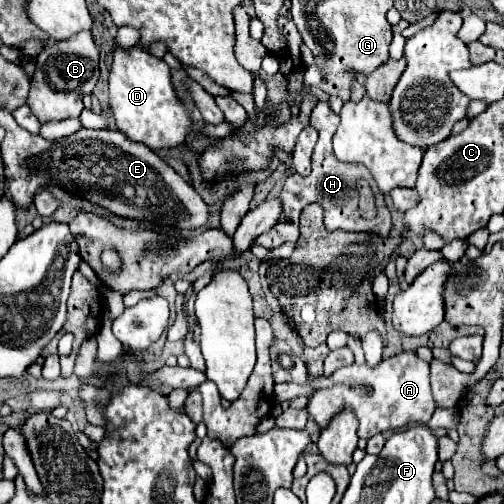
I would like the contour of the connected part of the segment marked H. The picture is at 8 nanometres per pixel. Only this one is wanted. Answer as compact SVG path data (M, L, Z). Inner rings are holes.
M318 102L318 106L312 110L312 118L310 118L310 124L318 130L318 144L314 148L314 154L312 154L312 172L310 176L302 178L302 176L290 176L286 182L284 182L284 188L280 192L280 200L282 200L282 214L278 218L278 224L274 224L268 232L264 232L256 244L272 250L272 248L278 248L286 242L296 242L298 240L298 218L300 218L300 212L304 210L306 204L312 204L312 202L318 202L324 210L324 228L326 230L350 230L350 232L374 232L374 234L380 234L380 236L388 236L390 230L392 230L392 220L390 220L390 210L384 202L384 194L378 190L376 182L372 180L368 168L364 168L362 164L346 164L346 162L340 162L334 152L332 152L332 134L336 132L338 124L342 122L342 118L338 114L332 112L330 104L328 102ZM356 180L368 180L372 184L372 190L376 192L376 202L378 202L378 216L374 220L364 220L360 216L360 210L358 210L358 200L360 200L360 194L358 190L354 188L356 186Z

